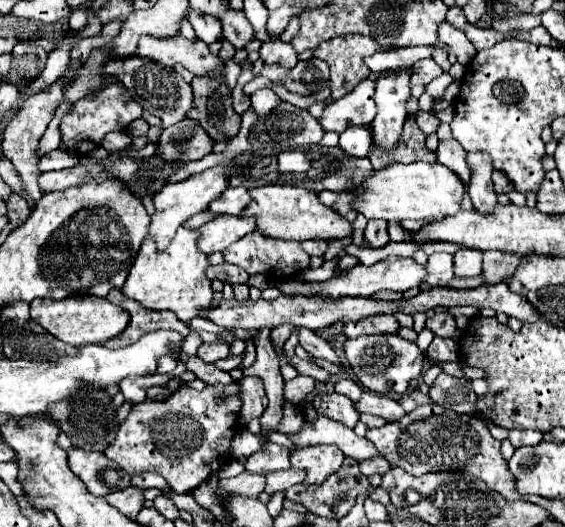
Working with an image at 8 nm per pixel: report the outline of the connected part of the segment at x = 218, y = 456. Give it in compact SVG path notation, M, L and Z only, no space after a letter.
M236 381L228 387L206 385L202 391L194 389L192 385L182 385L176 393L172 393L164 401L146 399L144 403L132 407L130 415L116 431L116 441L112 441L112 445L104 453L108 459L116 461L130 477L142 475L146 471L158 473L168 481L174 493L190 493L228 461L228 447L236 433L236 415L242 405L236 395L238 389L240 385Z

